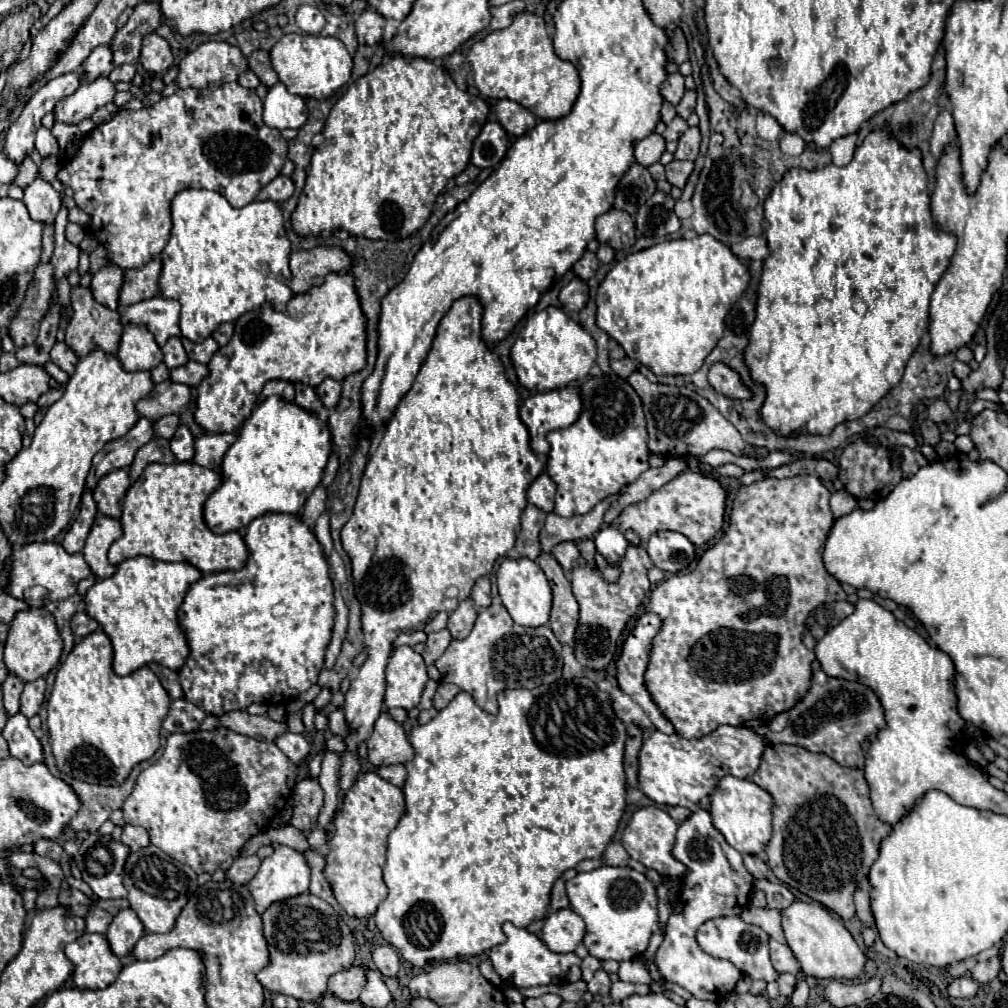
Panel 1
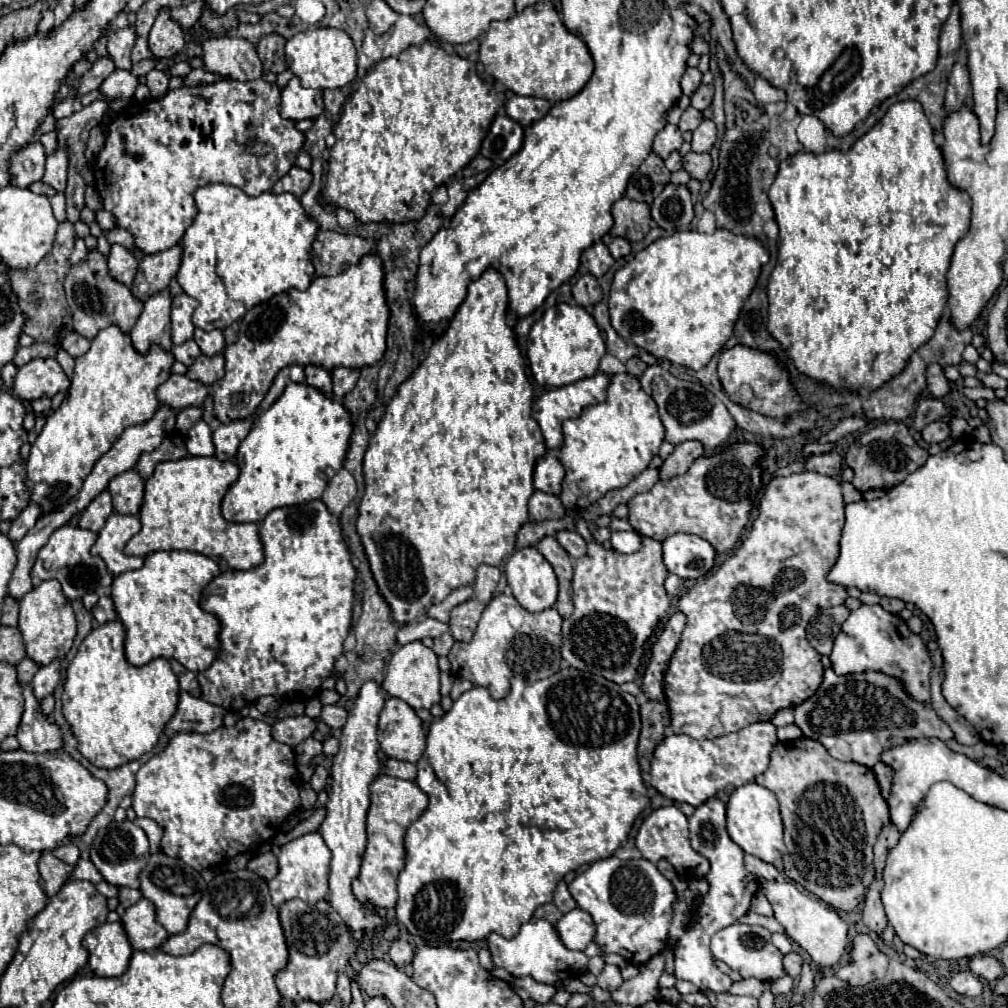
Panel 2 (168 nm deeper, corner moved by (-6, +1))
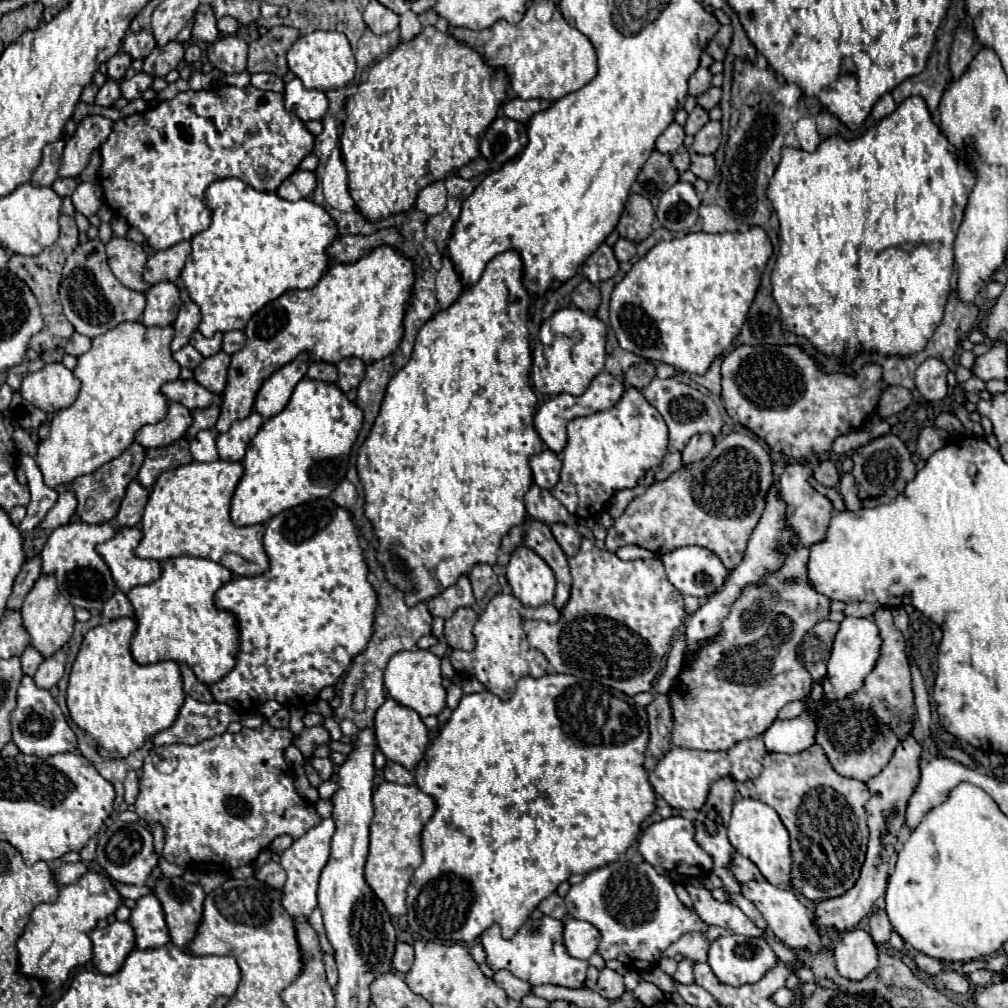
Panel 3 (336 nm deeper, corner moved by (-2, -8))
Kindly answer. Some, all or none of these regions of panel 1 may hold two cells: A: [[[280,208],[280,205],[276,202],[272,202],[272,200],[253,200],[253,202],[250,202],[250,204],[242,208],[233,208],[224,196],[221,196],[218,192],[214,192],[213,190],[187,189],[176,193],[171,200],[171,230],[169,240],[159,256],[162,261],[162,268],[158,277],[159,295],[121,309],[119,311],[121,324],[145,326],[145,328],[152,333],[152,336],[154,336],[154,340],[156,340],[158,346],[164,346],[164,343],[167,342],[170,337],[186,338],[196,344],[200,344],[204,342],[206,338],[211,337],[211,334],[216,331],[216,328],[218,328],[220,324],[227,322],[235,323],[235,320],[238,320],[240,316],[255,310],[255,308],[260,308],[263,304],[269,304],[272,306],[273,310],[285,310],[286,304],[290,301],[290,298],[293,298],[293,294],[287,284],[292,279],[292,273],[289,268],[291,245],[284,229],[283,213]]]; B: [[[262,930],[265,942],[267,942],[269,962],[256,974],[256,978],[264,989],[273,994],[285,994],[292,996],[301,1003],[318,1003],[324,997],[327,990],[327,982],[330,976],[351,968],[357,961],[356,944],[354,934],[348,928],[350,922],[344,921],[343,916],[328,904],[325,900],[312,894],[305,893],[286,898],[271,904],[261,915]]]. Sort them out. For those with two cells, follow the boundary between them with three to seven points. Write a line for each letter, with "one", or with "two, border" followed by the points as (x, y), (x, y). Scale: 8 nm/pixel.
A: two, border (159, 295), (175, 299), (180, 305), (178, 326), (181, 336)
B: one

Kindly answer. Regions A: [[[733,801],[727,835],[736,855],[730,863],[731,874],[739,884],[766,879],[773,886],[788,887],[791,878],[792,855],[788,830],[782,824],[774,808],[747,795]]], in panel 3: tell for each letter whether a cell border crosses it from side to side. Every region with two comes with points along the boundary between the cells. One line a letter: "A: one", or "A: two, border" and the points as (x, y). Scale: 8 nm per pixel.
A: two, border (736, 853), (747, 857), (756, 866), (763, 878)

